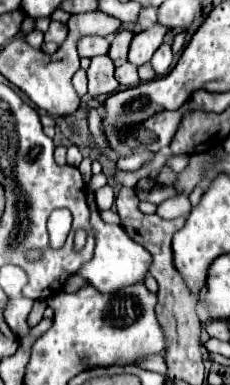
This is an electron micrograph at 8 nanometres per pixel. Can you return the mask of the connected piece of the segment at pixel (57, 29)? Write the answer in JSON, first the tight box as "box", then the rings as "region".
{"box":[45,21,67,45],"region":[[[51,21],[49,29],[45,31],[45,41],[55,41],[55,43],[61,45],[65,35],[67,35],[67,25],[63,25],[59,21]]]}

